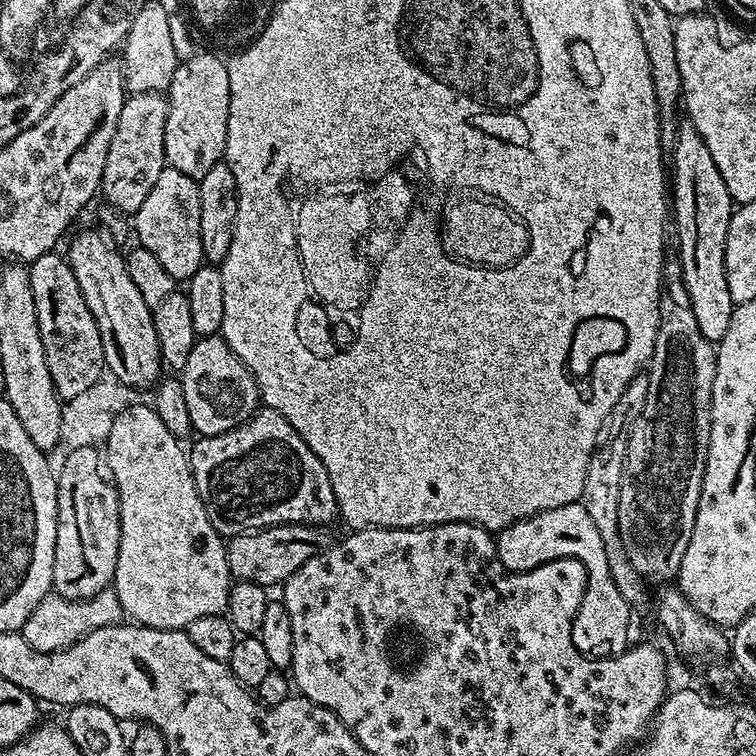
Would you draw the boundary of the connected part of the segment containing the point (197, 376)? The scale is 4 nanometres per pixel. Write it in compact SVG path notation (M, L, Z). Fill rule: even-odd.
M219 334L197 339L196 345L190 350L190 358L186 358L182 379L192 430L200 436L222 434L246 422L256 413L256 409L261 407L256 379Z

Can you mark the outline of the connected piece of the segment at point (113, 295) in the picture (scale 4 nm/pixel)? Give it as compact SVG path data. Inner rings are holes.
M99 231L80 232L66 251L66 259L74 270L74 278L78 278L78 286L82 290L82 298L86 298L86 306L90 306L90 314L94 314L94 322L102 338L104 367L112 370L131 388L151 389L162 376L153 309L146 306L138 286L134 286L127 259L111 247L116 249Z

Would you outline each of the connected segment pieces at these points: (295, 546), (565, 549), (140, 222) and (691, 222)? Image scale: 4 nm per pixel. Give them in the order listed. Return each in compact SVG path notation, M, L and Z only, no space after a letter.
M275 524L272 528L262 528L255 532L241 532L239 536L231 537L227 541L227 564L230 566L230 574L233 581L245 580L265 586L272 584L283 585L310 558L314 558L319 552L329 547L330 539L323 527L315 524Z
M581 502L551 508L506 526L501 532L495 533L494 556L508 572L529 572L548 560L578 560L585 555L584 526L587 526L588 532L586 600L589 605L592 603L592 625L588 628L588 640L577 639L576 648L583 656L611 658L619 656L629 647L628 635L632 632L634 609L622 598L621 591L614 584L602 537L597 527L591 524L586 507Z
M165 166L158 174L158 182L146 202L138 206L134 214L134 236L139 247L150 250L154 258L165 268L166 274L177 282L186 282L205 263L202 254L202 225L200 224L200 204L198 203L198 181Z
M687 122L681 123L674 150L670 154L670 208L674 213L674 224L676 220L676 228L680 231L678 251L686 290L690 290L690 306L694 306L694 319L698 321L698 330L702 330L702 338L718 342L730 326L734 307L726 282L726 262L723 261L734 201L730 190L726 190L726 182L722 182L722 174L718 174L718 166L714 166L714 157L706 142L702 142L702 134L698 134L698 130L694 130L694 126Z

